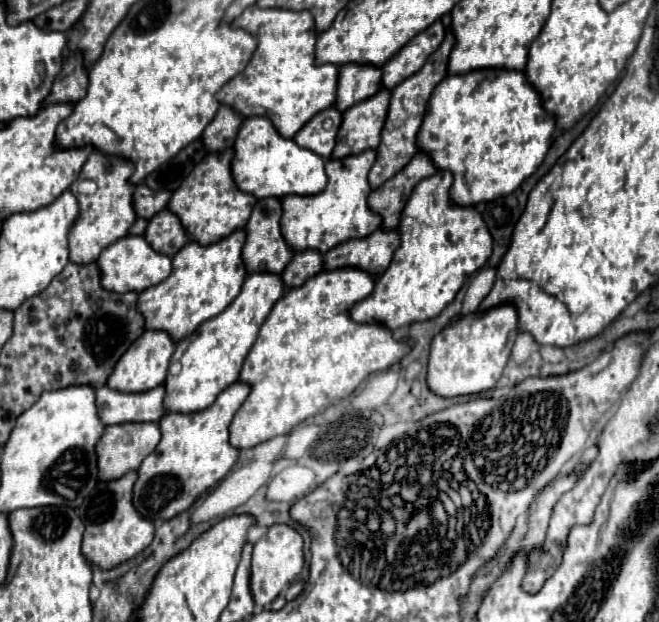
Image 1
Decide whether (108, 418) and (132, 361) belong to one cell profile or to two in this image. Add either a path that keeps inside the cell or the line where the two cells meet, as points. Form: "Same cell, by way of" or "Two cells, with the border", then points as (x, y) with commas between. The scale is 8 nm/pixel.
Two cells, with the border (107, 386), (111, 389), (116, 389), (117, 391), (124, 391), (125, 393), (142, 393), (143, 391), (155, 389), (156, 386), (164, 384)

